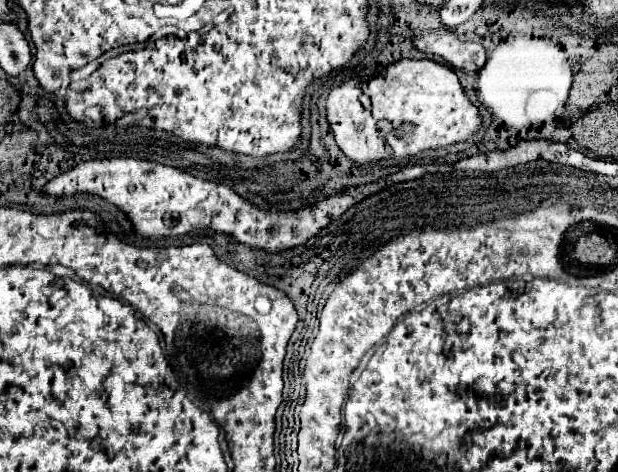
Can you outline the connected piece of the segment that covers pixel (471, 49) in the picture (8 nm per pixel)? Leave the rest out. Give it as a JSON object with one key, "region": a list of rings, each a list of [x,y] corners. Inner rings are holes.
{"region":[[[444,29],[416,31],[414,47],[424,53],[434,53],[464,73],[476,73],[486,63],[486,49],[478,43],[456,39]]]}

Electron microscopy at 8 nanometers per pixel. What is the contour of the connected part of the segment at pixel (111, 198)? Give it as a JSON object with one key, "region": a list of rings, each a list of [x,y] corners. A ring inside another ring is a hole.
{"region":[[[106,159],[76,165],[74,169],[46,183],[42,193],[54,199],[72,197],[76,193],[98,195],[110,205],[118,207],[128,217],[132,231],[140,237],[180,237],[198,229],[212,229],[216,233],[230,235],[236,243],[250,249],[284,253],[294,247],[306,245],[308,239],[316,237],[320,229],[338,221],[352,205],[378,193],[380,185],[382,183],[348,189],[344,193],[328,197],[326,201],[320,201],[316,207],[300,209],[296,213],[268,213],[238,197],[230,187],[196,179],[180,169],[162,167],[160,163],[142,159]]]}

